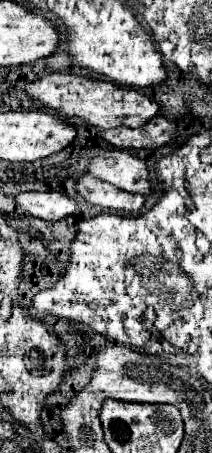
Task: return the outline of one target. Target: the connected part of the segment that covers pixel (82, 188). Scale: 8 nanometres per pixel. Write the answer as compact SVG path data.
M82 175L76 181L76 193L80 199L90 205L98 205L102 209L112 211L140 211L144 207L142 195L132 195L124 189L118 189L106 181L100 181L90 175Z

